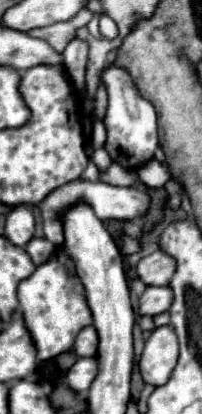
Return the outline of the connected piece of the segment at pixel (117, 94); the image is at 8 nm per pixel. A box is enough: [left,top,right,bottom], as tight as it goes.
[100,65,158,171]

